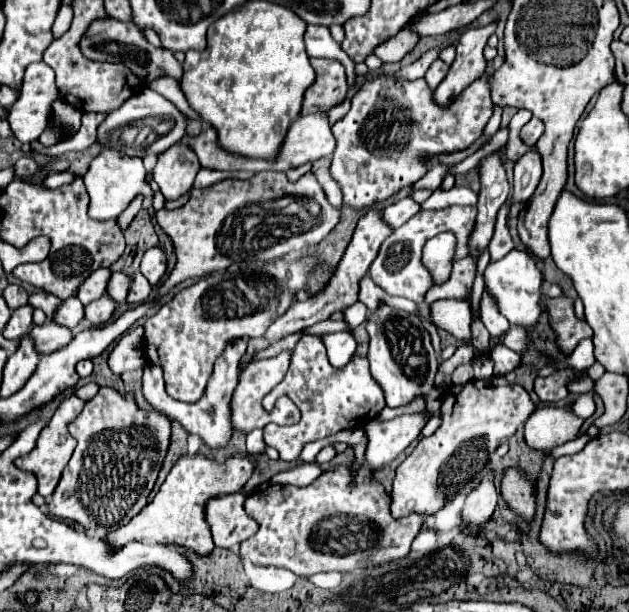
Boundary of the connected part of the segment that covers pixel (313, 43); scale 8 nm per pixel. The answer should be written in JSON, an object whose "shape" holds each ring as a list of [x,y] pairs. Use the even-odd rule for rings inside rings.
{"shape":[[[309,25],[307,31],[305,31],[305,45],[307,45],[307,55],[309,57],[333,57],[333,59],[339,59],[346,68],[348,85],[353,86],[355,84],[354,63],[348,55],[345,55],[341,45],[333,41],[327,27]]]}

